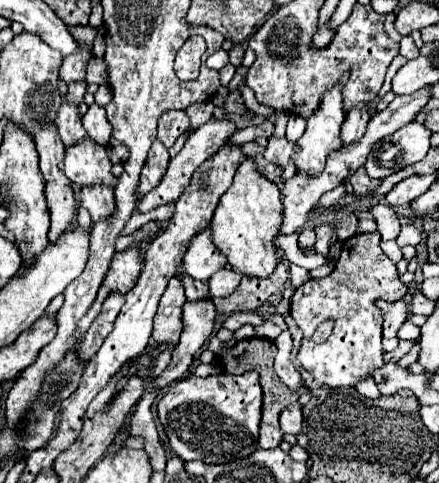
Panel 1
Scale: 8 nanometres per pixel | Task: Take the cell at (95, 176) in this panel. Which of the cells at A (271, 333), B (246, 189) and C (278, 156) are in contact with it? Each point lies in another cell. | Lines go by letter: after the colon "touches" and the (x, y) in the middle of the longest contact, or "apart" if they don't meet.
A: apart
B: apart
C: apart

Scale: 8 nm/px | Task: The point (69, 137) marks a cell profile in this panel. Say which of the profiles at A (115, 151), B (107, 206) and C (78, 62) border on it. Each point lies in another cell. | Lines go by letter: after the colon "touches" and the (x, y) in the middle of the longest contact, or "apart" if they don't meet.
A: apart
B: apart
C: touches (76, 81)

